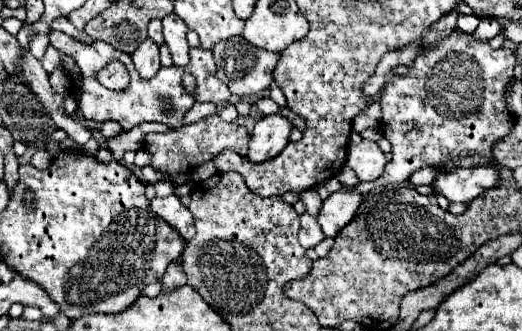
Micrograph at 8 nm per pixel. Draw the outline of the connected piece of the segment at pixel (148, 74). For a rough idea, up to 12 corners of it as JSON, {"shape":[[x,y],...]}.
{"shape":[[146,39],[132,63],[142,79],[160,69],[158,47]]}

